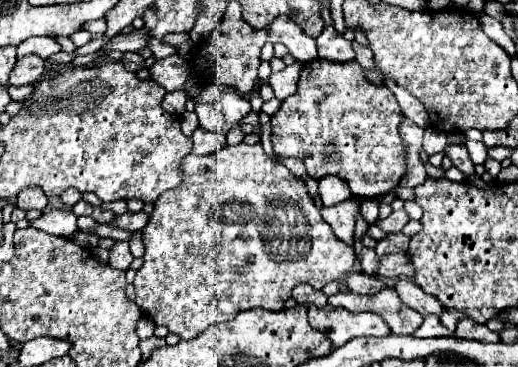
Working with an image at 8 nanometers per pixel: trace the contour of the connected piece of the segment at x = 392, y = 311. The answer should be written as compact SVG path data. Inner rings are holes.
M384 289L374 295L358 295L352 291L340 291L328 297L328 305L346 307L352 313L368 311L378 313L392 329L394 335L414 335L418 325L422 325L422 315L402 305L394 289Z

